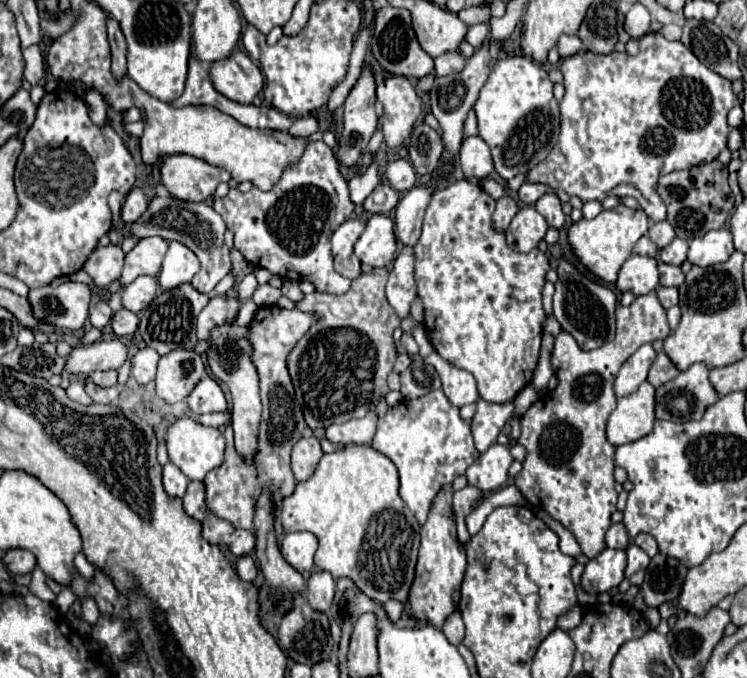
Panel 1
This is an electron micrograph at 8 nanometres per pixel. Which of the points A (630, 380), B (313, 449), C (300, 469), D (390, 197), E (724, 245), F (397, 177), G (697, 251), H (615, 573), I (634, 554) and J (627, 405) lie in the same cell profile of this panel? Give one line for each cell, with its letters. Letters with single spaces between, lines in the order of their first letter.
A
B C
D
E G
F
H
I
J

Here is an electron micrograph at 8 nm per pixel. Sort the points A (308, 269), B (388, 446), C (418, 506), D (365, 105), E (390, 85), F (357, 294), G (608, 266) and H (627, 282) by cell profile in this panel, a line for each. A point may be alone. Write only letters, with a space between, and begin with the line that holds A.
A
B C
D
E
F
G
H

